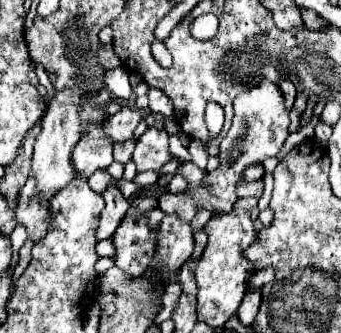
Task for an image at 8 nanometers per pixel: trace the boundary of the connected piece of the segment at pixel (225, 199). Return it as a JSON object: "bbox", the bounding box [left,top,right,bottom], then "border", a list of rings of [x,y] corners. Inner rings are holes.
{"bbox":[190,81,290,213],"border":[[[262,81],[260,85],[240,93],[234,99],[232,125],[220,145],[220,167],[210,173],[210,185],[200,185],[190,193],[198,209],[208,209],[212,213],[232,213],[238,201],[236,183],[242,181],[244,169],[250,165],[262,165],[268,157],[276,157],[288,137],[288,125],[290,117],[284,107],[284,97],[278,85],[274,85],[272,81]]]}

